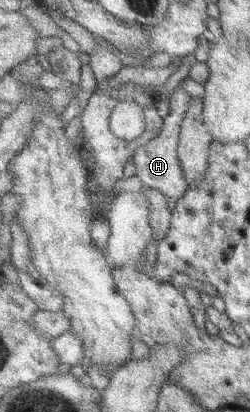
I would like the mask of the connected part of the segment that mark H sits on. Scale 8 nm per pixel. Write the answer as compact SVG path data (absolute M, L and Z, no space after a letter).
M178 84L171 92L170 111L163 118L164 124L161 133L152 139L149 143L141 146L133 156L134 164L136 164L136 179L139 180L142 187L153 188L165 194L170 200L180 200L188 190L187 182L184 179L184 171L178 156L179 138L181 126L193 96L188 94L180 84Z

